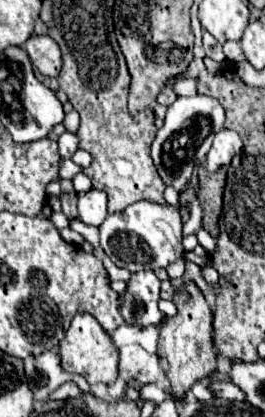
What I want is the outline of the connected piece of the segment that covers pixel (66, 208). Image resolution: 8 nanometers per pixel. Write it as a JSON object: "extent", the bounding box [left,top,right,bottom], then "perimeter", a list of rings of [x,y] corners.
{"extent":[61,193,77,219],"perimeter":[[[65,193],[61,195],[61,207],[63,207],[63,213],[71,219],[77,217],[77,195],[75,193]]]}

